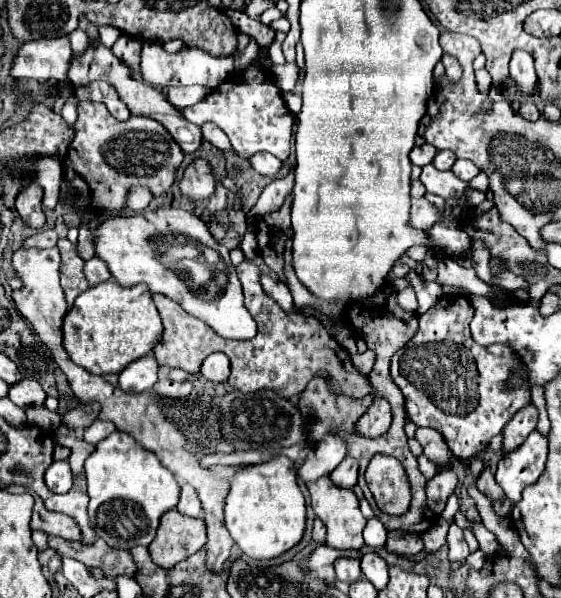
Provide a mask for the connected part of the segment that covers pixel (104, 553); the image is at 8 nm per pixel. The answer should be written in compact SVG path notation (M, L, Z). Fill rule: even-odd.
M50 538L48 544L48 550L38 553L42 571L48 580L50 580L48 564L55 553L74 558L74 560L86 564L88 568L100 568L108 578L118 578L118 576L134 578L134 574L138 570L136 562L132 560L132 554L128 550L112 548L106 542L102 542L100 538L90 546L76 544L76 542L64 540L64 538Z

